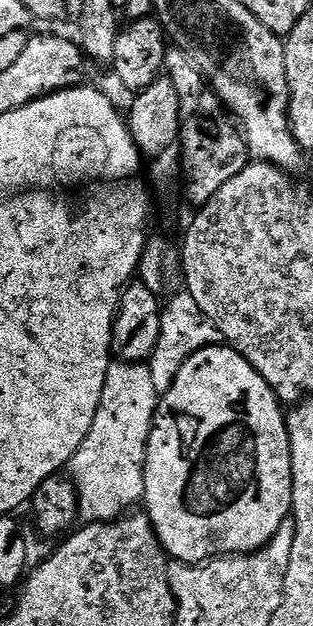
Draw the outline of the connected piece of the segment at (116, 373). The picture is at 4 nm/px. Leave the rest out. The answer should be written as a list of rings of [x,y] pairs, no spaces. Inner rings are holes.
[[[115,360],[104,379],[104,393],[100,395],[100,407],[96,407],[96,419],[80,443],[76,455],[68,466],[68,476],[78,492],[78,512],[86,523],[117,521],[119,517],[129,514],[134,504],[144,498],[144,463],[148,435],[154,426],[154,413],[158,410],[160,394],[152,383],[152,371],[149,364],[133,365],[127,361]]]

